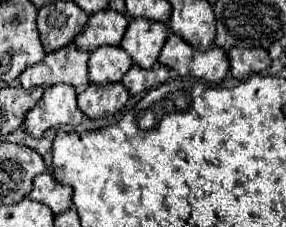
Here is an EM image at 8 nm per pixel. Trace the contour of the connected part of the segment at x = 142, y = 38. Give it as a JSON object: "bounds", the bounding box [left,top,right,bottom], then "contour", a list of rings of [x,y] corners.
{"bounds":[120,18,168,68],"contour":[[[144,18],[132,20],[120,48],[130,54],[132,62],[142,68],[152,68],[168,38],[168,28],[160,22],[146,22]]]}

